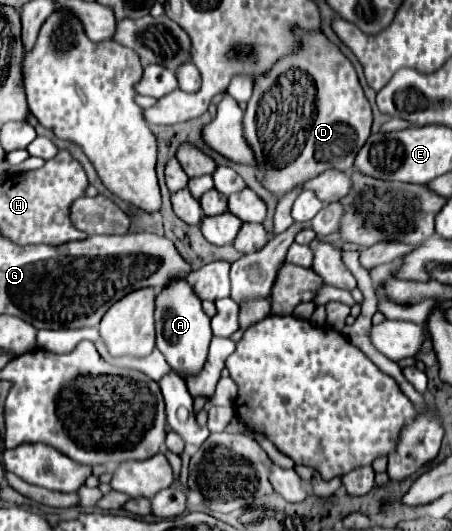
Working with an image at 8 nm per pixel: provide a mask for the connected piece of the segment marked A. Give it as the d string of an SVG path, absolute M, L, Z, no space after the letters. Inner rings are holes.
M187 276L171 280L157 292L155 332L157 332L157 348L165 354L167 362L179 374L197 374L203 368L213 334L209 326L209 316L203 312L201 300L195 294L193 286L187 282Z

